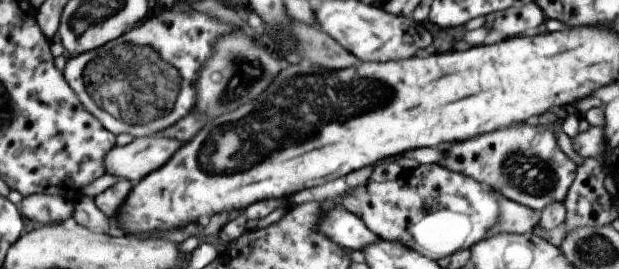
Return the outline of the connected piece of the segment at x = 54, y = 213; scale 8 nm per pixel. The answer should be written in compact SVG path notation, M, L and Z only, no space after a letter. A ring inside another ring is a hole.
M31 194L21 199L21 216L37 223L44 224L45 221L52 223L61 223L65 219L71 217L72 201L65 201L62 197L57 195Z

